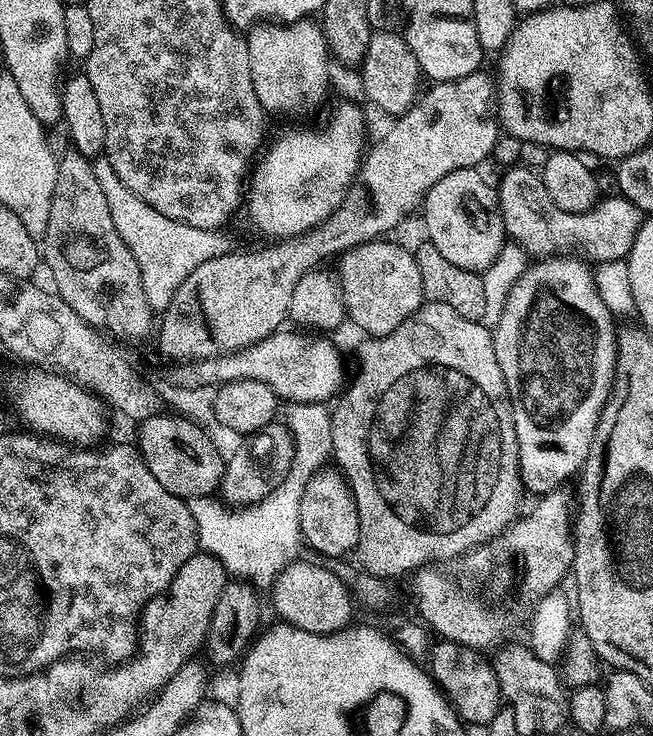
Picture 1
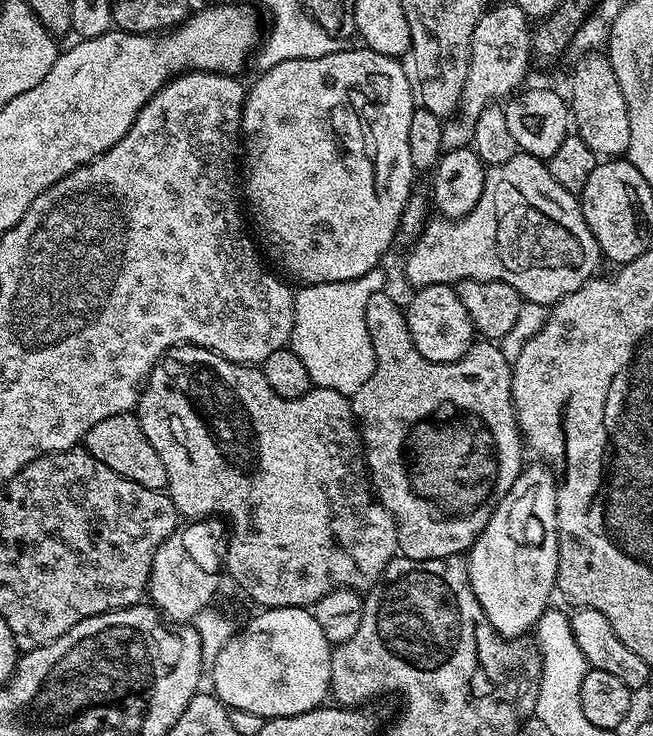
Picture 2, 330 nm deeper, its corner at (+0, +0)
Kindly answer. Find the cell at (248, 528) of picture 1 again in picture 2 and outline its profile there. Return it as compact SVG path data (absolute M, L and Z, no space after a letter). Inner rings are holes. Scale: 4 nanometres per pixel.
M383 267L362 274L362 278L333 284L304 284L301 289L295 293L292 352L302 358L315 387L338 390L338 394L351 398L362 382L374 374L376 355L366 330L366 306L373 296L385 291Z

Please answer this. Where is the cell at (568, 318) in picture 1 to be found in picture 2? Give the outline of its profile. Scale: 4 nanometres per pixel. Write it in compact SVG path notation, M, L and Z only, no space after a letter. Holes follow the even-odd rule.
M543 463L525 467L520 477L510 486L502 502L494 510L490 522L482 530L479 538L472 543L466 553L470 586L494 630L505 638L515 638L531 633L538 618L550 607L548 600L554 596L556 571L558 570L558 514L556 513L556 486L558 480Z

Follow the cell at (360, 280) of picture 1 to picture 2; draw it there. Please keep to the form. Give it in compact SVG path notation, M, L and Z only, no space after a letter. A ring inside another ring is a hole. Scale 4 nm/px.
M435 284L415 289L414 295L416 297L409 302L408 308L406 304L406 315L408 333L412 335L418 354L439 364L449 364L466 355L474 343L474 329L455 287L451 284Z

